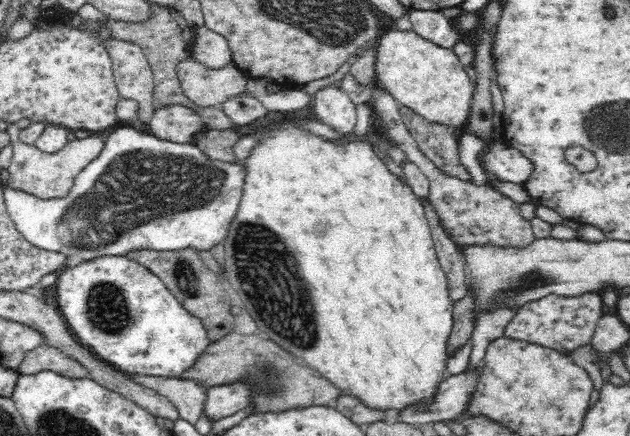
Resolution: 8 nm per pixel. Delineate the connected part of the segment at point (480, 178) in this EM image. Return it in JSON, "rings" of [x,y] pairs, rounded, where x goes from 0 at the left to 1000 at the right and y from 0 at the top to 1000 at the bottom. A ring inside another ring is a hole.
{"rings":[[[737,289],[737,303],[725,323],[725,356],[729,374],[746,397],[748,415],[756,420],[756,427],[773,422],[773,399],[760,378],[759,358],[776,339],[771,328],[771,314],[756,305],[756,300],[743,300]]]}

